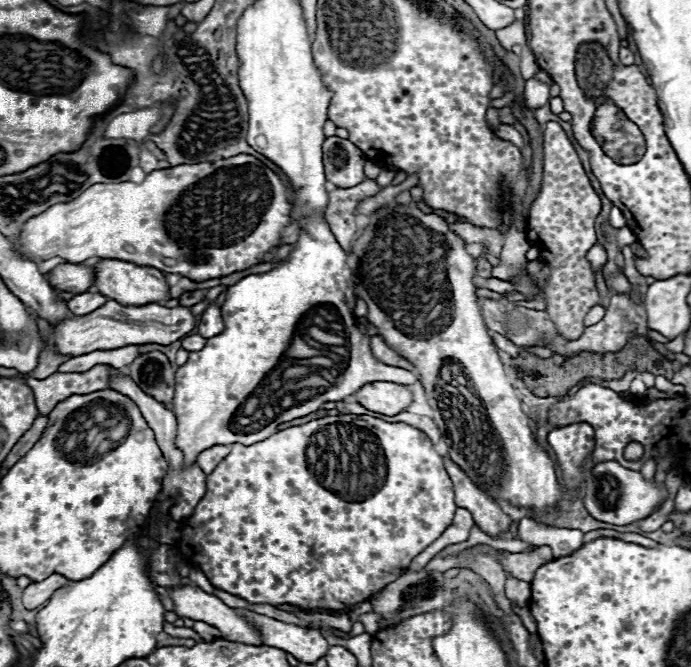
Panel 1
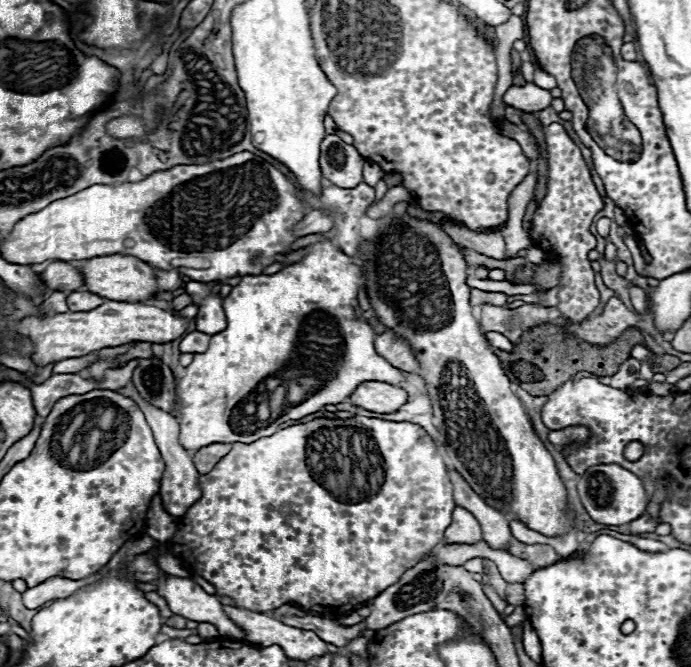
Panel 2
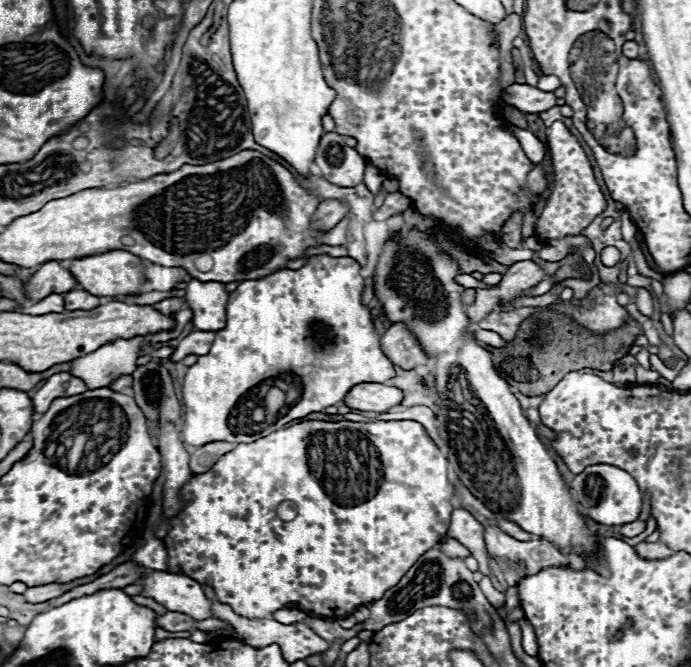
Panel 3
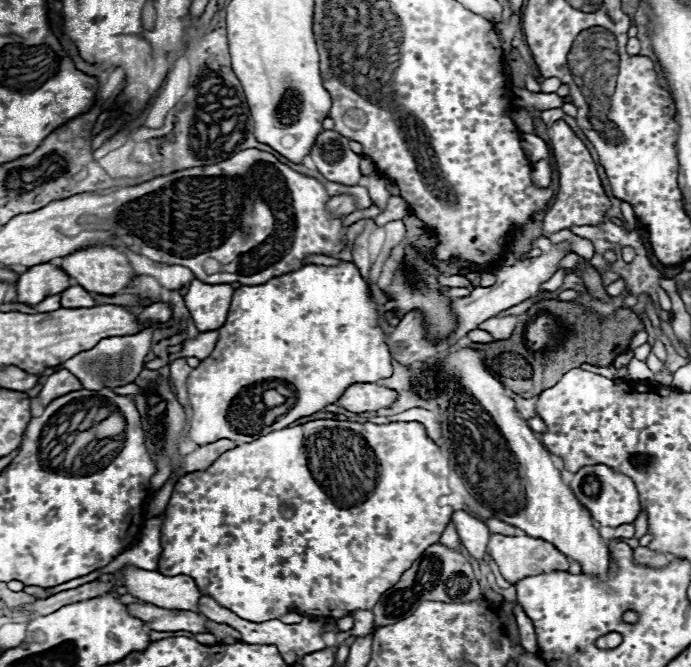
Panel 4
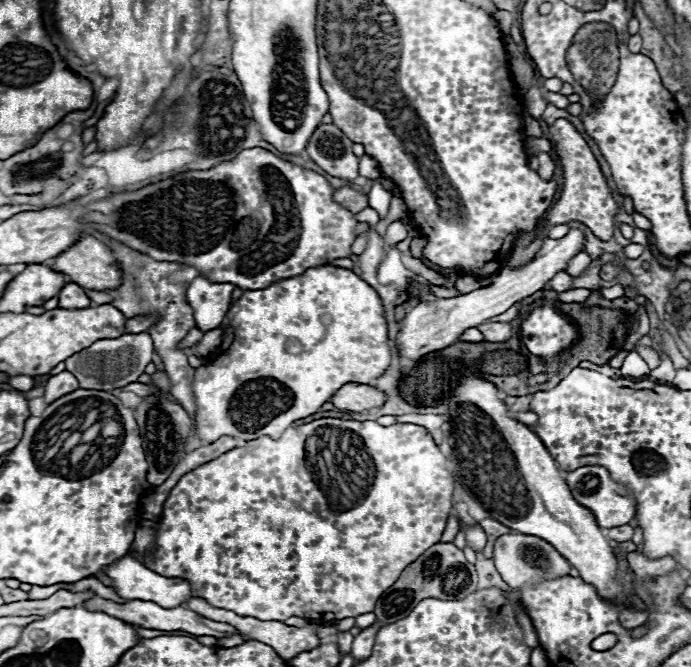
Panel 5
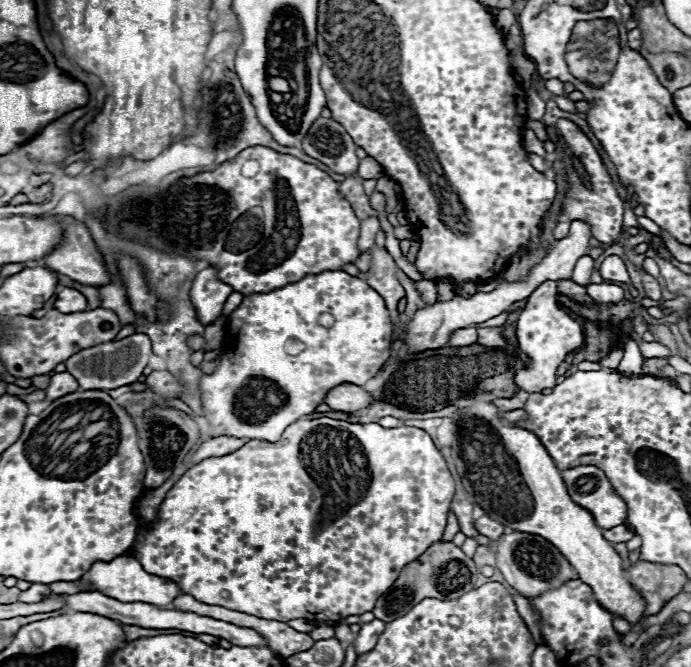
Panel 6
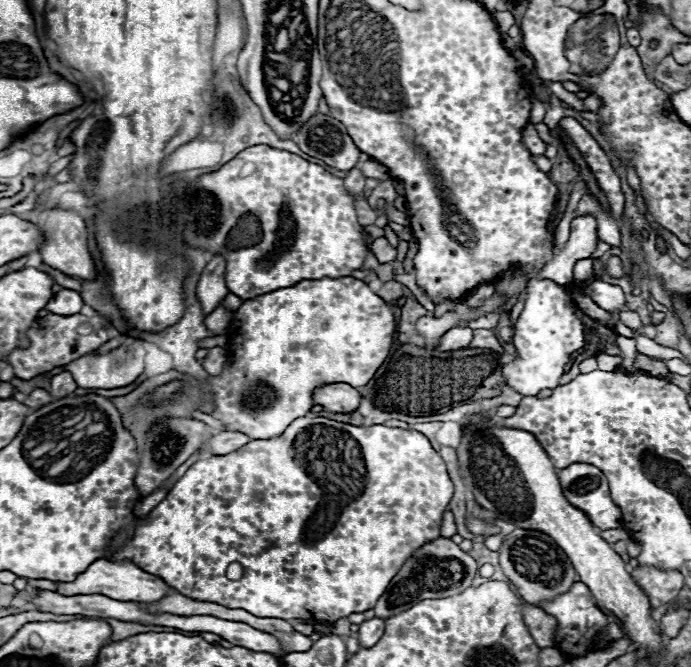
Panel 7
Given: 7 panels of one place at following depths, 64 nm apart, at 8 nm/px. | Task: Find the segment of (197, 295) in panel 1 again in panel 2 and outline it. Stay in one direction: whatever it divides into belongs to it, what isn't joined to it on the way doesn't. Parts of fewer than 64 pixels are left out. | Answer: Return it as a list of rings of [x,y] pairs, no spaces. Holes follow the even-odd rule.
[[[184,292],[184,294],[176,296],[174,300],[170,300],[170,302],[168,302],[168,306],[166,306],[166,310],[174,310],[174,312],[178,312],[178,310],[182,310],[182,308],[190,306],[190,304],[192,304],[192,298]]]

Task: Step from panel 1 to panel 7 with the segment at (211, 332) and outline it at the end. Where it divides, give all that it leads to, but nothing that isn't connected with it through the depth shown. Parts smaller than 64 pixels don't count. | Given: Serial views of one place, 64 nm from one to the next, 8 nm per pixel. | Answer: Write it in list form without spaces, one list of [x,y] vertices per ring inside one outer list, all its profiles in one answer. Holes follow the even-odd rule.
[[[216,254],[212,258],[212,262],[208,262],[208,266],[204,268],[204,272],[200,276],[196,294],[202,302],[204,314],[210,314],[228,294],[228,288],[224,282],[224,270],[226,270],[226,258]]]

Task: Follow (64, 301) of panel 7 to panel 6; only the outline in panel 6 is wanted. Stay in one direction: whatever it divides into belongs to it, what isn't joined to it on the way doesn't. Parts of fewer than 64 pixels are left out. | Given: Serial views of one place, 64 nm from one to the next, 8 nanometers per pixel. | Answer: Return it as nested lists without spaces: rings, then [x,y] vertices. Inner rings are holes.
[[[64,288],[56,294],[52,308],[56,308],[58,312],[82,312],[86,308],[86,298],[74,288]]]

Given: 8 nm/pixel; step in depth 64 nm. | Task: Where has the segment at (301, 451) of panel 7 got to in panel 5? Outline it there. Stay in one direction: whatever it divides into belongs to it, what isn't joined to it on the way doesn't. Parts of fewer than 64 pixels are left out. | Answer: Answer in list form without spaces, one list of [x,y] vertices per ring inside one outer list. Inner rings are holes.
[[[320,418],[308,424],[290,426],[282,432],[278,440],[268,436],[246,442],[242,448],[234,448],[222,454],[216,460],[210,460],[192,472],[184,474],[180,482],[170,490],[162,518],[158,522],[158,542],[154,540],[154,552],[146,554],[144,566],[152,572],[160,572],[162,576],[180,576],[190,582],[192,596],[204,598],[208,604],[216,608],[232,610],[240,616],[252,616],[258,620],[280,620],[284,622],[290,616],[310,618],[320,622],[342,620],[358,614],[366,614],[374,610],[376,600],[398,580],[400,572],[412,564],[422,552],[426,552],[436,540],[440,540],[448,514],[452,510],[452,492],[454,480],[452,472],[446,466],[444,454],[434,444],[432,436],[416,424],[392,424],[380,426],[376,422],[356,422],[356,420],[340,420],[340,418]]]

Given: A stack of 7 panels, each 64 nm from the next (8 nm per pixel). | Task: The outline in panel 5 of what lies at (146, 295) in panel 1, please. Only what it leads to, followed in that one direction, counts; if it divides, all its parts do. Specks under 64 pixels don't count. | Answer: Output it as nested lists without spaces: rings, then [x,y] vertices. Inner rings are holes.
[[[92,234],[80,238],[54,258],[52,270],[68,274],[74,284],[86,290],[112,290],[120,286],[120,268],[110,248]]]

